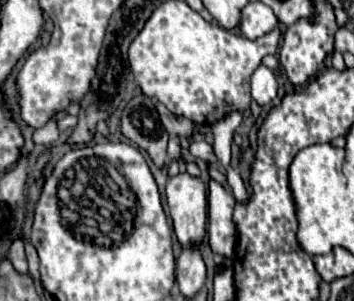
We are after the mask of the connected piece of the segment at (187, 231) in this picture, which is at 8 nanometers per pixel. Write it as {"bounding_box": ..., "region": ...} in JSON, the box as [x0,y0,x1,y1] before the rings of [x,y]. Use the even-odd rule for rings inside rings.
{"bounding_box":[166,173,208,245],"region":[[[178,173],[178,175],[170,177],[166,183],[166,199],[168,199],[170,217],[172,217],[178,241],[182,245],[188,245],[188,241],[200,243],[206,233],[206,211],[208,211],[204,181],[200,177],[190,175],[190,173]]]}

